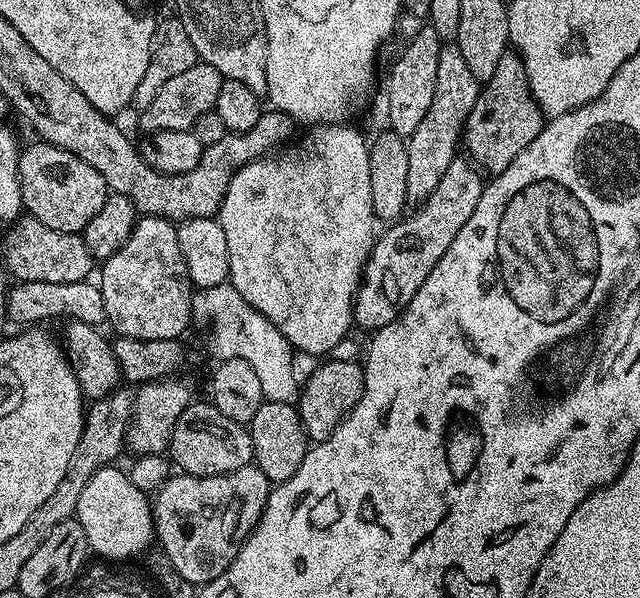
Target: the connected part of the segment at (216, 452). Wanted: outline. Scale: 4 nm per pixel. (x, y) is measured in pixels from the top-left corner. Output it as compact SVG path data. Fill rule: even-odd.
M196 400L188 409L181 411L181 419L177 419L173 427L169 457L178 468L179 465L183 468L180 470L188 477L235 475L252 464L254 455L250 428L221 415L210 400Z

